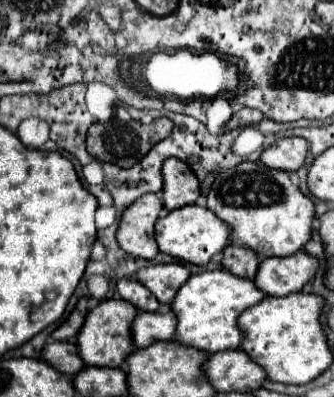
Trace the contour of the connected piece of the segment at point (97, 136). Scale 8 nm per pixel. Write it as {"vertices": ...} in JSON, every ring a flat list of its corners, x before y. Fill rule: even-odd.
{"vertices":[[167,117,155,119,149,125,145,125,141,121,125,123,125,121,119,121,119,119,111,119,107,123,93,123,87,131,87,151,99,161,109,161,109,163,115,163,119,167,131,167,139,159,143,159,155,143,169,137,171,129,173,129,173,123]]}

